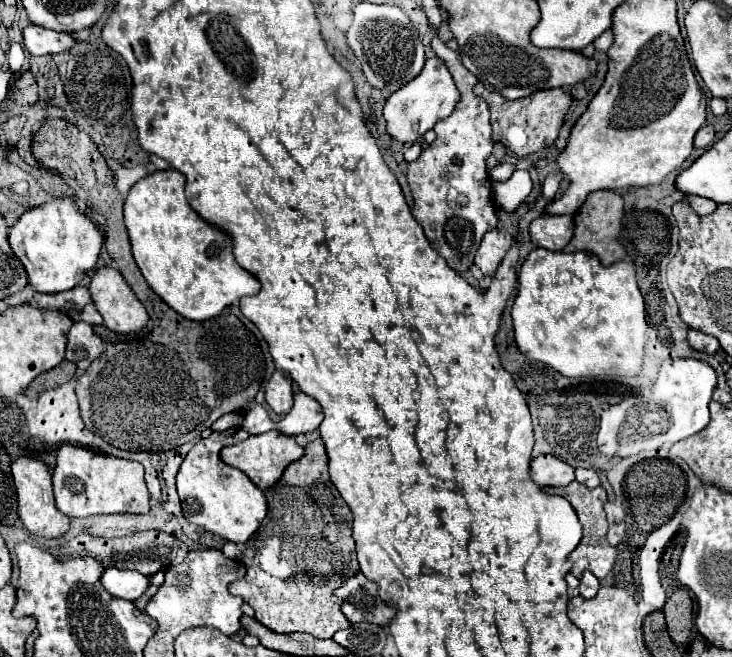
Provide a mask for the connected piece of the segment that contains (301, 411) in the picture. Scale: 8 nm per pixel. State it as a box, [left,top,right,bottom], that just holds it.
[276,392,322,436]

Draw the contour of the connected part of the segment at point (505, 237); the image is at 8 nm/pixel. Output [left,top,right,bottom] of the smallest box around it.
[474,230,512,276]

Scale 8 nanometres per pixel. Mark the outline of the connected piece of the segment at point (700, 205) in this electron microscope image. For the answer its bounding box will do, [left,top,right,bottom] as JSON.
[688,196,716,216]

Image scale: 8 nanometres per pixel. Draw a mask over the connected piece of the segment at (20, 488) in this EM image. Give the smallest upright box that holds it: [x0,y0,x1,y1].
[12,456,70,538]

